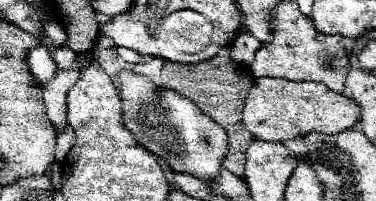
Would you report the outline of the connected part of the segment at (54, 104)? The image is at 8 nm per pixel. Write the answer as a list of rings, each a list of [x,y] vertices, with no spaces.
[[[58,68],[58,74],[54,74],[50,82],[40,84],[44,94],[46,114],[48,114],[48,120],[56,126],[56,132],[62,132],[66,126],[66,94],[78,78],[80,78],[80,72]]]

